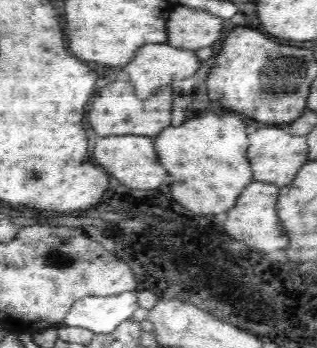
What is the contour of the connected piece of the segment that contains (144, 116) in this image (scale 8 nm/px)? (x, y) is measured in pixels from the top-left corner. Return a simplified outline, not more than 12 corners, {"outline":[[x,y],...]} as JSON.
{"outline":[[127,81],[91,101],[95,135],[155,135],[171,123],[173,89],[137,98]]}

